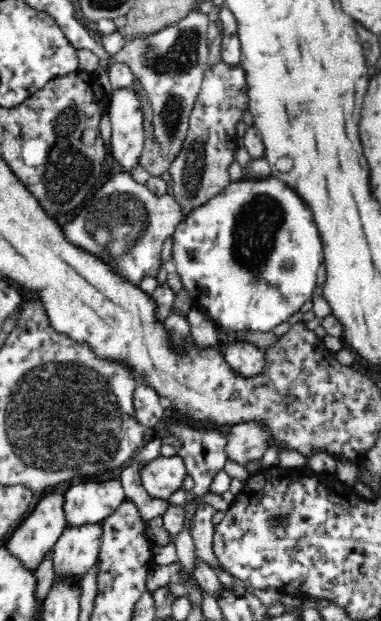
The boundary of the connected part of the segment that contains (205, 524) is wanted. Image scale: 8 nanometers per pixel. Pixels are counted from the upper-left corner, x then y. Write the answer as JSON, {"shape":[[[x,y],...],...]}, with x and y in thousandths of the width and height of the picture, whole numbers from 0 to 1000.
{"shape":[[[543,808],[517,815],[509,828],[509,844],[499,850],[499,860],[512,876],[512,890],[533,897],[559,918],[575,915],[572,902],[559,889],[559,863],[564,860],[564,845],[556,834],[564,828],[564,818]]]}

